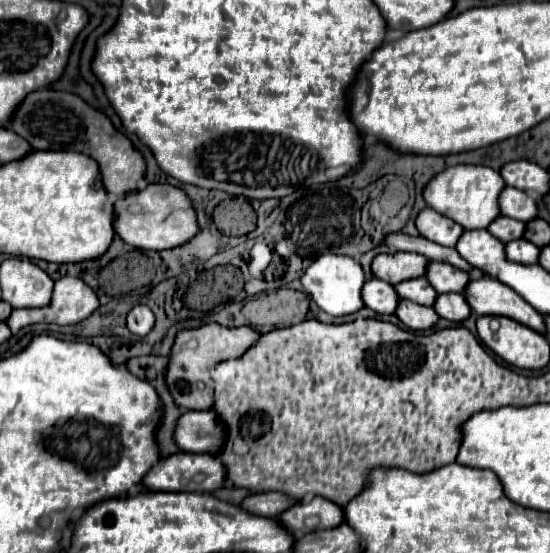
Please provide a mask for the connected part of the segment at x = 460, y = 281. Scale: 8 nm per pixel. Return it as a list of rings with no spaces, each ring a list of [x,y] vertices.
[[[427,263],[423,275],[437,293],[463,293],[463,287],[469,283],[469,275],[455,267],[447,267],[447,263]]]

